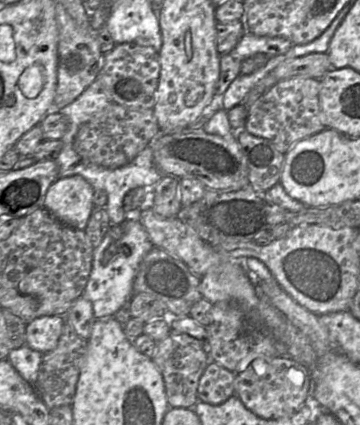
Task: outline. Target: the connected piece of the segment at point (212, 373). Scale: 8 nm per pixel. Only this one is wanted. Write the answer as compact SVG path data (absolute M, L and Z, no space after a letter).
M210 359L210 363L199 380L197 389L199 401L211 405L224 403L235 395L235 376L235 373Z

